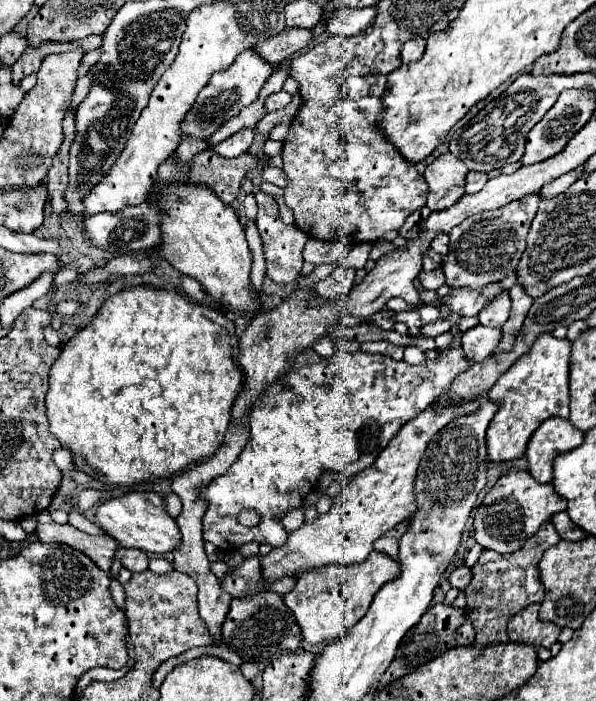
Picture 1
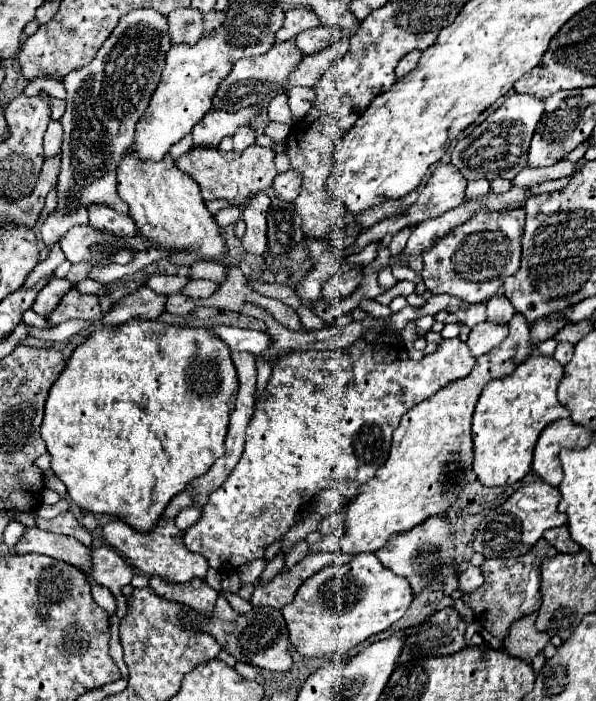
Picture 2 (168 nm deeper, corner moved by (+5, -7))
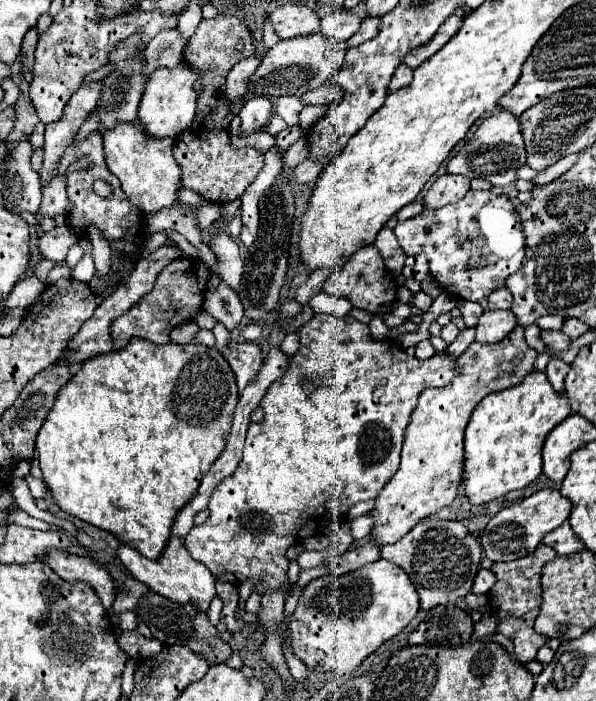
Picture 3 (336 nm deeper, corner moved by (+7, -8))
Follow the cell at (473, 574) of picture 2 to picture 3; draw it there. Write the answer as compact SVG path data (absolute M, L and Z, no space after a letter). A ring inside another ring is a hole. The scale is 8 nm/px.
M481 568L473 580L473 594L487 594L489 588L495 584L495 574L491 570Z

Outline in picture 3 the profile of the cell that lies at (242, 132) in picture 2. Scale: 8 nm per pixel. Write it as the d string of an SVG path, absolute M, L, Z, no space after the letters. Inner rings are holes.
M255 96L249 102L245 102L245 106L239 112L241 138L247 138L249 134L263 128L271 118L271 108L273 108L273 104L263 96Z

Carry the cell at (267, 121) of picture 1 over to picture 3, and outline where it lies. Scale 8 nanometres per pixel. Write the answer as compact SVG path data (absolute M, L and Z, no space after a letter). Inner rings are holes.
M323 84L321 88L317 88L317 90L313 90L313 92L307 92L301 100L303 100L303 104L321 104L321 106L329 106L329 104L335 104L335 100L339 100L341 98L341 90L337 88L337 86L333 86L333 84Z

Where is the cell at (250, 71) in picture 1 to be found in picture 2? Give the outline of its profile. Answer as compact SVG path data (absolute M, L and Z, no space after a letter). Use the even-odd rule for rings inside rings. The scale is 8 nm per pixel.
M281 41L281 43L275 43L265 55L237 61L233 65L233 71L219 85L219 91L217 91L215 99L213 99L213 107L221 109L221 111L235 113L241 107L261 103L269 93L277 91L277 85L279 85L279 93L281 93L283 87L287 85L287 77L299 67L301 59L303 59L303 55L301 55L301 51L297 49L297 45L293 41Z

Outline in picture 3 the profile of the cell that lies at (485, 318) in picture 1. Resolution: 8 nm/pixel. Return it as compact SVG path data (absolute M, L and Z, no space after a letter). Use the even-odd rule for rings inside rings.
M503 286L503 288L499 288L499 290L495 290L495 292L491 292L491 296L487 298L489 300L489 306L487 306L487 310L509 310L511 308L511 294L509 294L509 290Z

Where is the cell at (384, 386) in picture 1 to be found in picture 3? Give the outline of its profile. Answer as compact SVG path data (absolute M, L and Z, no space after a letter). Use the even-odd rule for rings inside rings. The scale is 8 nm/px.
M315 314L305 326L299 328L299 336L301 336L301 346L299 350L293 354L287 372L275 380L271 384L271 388L267 388L261 406L265 412L265 418L261 422L251 422L249 430L247 430L247 440L245 440L245 450L243 450L243 460L239 464L239 468L235 470L235 474L231 474L227 480L223 480L211 500L209 500L209 518L201 524L201 526L193 526L191 532L185 536L185 548L189 550L191 558L203 562L211 574L217 580L223 582L231 582L231 584L239 584L245 578L253 578L255 584L259 580L263 580L263 586L259 588L261 594L265 594L267 590L275 590L281 586L281 582L287 580L287 566L289 560L285 558L285 550L291 544L301 542L305 536L313 534L313 524L303 522L303 516L307 518L307 514L311 512L311 506L319 508L319 526L320 531L325 532L326 527L330 522L343 519L347 514L347 510L361 502L361 500L371 500L379 494L379 488L383 488L383 484L397 472L399 468L399 454L401 454L401 444L403 444L403 430L409 424L409 416L417 404L417 396L425 390L425 388L439 388L439 386L447 386L457 372L457 362L449 352L435 352L431 358L427 360L417 360L407 356L407 352L393 340L373 340L369 334L367 324L361 324L357 320L353 320L351 316L345 318L337 318L331 314Z

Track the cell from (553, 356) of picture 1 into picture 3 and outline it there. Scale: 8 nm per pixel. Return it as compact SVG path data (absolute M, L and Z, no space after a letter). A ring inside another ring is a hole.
M529 372L521 384L511 390L501 390L485 396L471 414L471 420L465 430L465 494L471 504L487 504L495 498L505 496L511 490L525 488L541 474L541 448L547 434L571 414L567 396L555 392L547 380L545 372Z

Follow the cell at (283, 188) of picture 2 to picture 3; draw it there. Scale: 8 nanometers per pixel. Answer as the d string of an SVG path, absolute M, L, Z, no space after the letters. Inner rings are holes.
M305 160L305 162L301 162L301 164L293 170L293 180L295 180L297 184L307 184L307 182L313 182L319 174L321 174L319 162Z

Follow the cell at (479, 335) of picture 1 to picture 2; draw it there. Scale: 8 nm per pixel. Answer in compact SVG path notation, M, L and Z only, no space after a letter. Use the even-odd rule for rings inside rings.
M483 321L471 329L467 345L473 351L473 355L479 357L479 355L491 351L493 347L497 347L507 337L507 331L509 331L509 327L505 323L499 325L499 323Z

